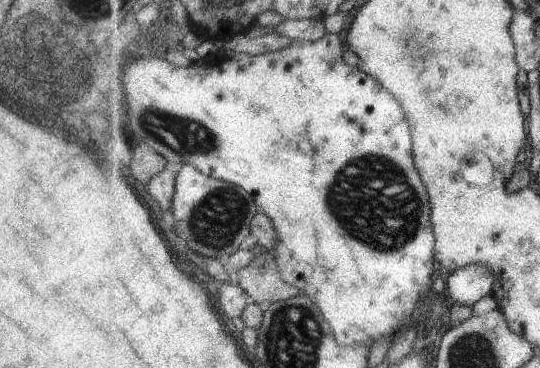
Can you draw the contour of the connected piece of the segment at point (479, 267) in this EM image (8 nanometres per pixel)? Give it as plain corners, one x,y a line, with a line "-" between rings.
471,264
457,269
448,278
449,288
446,295
459,305
471,306
483,300
487,294
493,293
496,282
497,276
487,264

